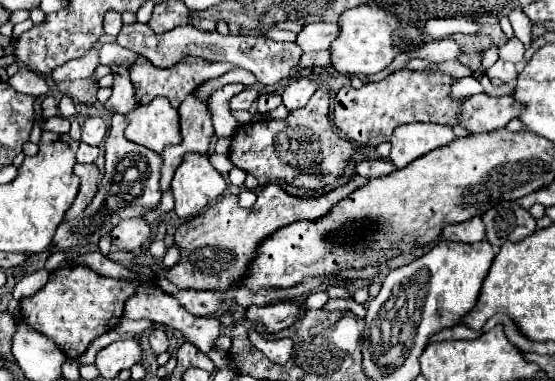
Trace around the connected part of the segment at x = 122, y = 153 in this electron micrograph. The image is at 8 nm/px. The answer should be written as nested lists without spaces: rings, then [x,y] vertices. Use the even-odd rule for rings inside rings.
[[[118,114],[112,116],[112,128],[106,140],[106,174],[100,182],[98,194],[94,200],[88,204],[88,208],[82,212],[82,216],[62,222],[58,230],[54,232],[52,244],[66,252],[70,248],[86,248],[86,246],[96,246],[98,240],[112,232],[112,228],[124,220],[124,218],[138,218],[144,216],[146,212],[158,208],[162,192],[160,192],[160,168],[162,168],[162,156],[156,152],[150,152],[148,148],[134,144],[126,140],[124,136],[126,130],[126,116]]]

